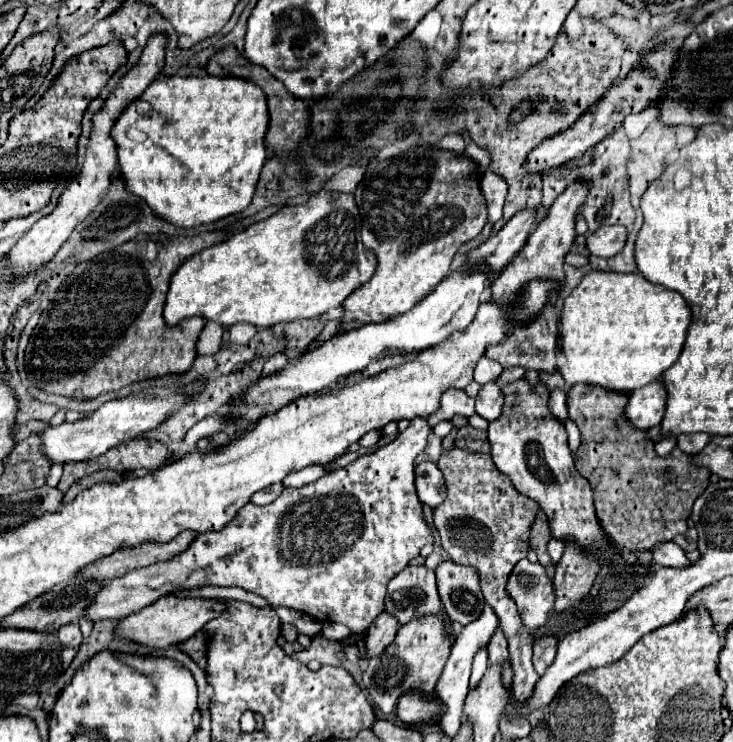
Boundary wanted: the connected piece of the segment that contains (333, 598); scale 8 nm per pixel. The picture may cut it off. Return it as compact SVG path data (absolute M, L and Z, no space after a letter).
M416 416L392 444L360 456L350 466L324 474L308 486L284 488L278 500L266 506L246 504L240 508L236 518L226 524L226 528L198 534L192 544L172 560L132 570L126 576L108 582L106 588L98 592L86 616L92 620L122 620L134 612L140 612L158 598L180 590L200 586L238 586L266 598L274 608L286 606L310 614L320 622L338 622L356 634L366 630L384 610L388 580L396 576L396 572L400 572L412 558L416 558L424 544L434 542L414 488L414 458L426 448L430 430L428 420Z

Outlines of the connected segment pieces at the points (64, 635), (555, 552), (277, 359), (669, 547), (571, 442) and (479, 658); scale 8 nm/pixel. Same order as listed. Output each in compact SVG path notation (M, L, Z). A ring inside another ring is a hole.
M66 624L64 628L60 628L58 638L64 646L70 646L70 648L78 648L82 644L82 632L78 624Z
M552 538L552 540L548 542L548 554L550 554L550 558L552 558L552 562L554 562L554 564L558 564L558 562L560 562L560 558L562 558L564 550L566 550L564 540L556 540L556 538Z
M276 354L274 358L268 358L268 360L266 360L264 370L262 370L262 376L272 376L272 374L280 372L286 364L288 364L288 358L286 358L284 354Z
M674 542L660 544L660 548L652 550L652 556L654 556L654 562L660 564L660 566L668 566L668 568L686 568L686 566L690 566L690 560L686 558L686 552Z
M566 420L566 430L568 430L568 446L570 446L572 454L576 454L576 450L580 448L580 432L578 432L576 424L572 424L572 420Z
M484 650L484 652L476 654L476 660L474 660L474 666L472 666L472 676L470 676L470 690L474 690L478 686L478 682L486 674L486 670L488 670L488 654Z

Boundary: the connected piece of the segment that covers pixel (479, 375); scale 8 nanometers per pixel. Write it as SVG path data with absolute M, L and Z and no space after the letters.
M480 358L478 366L476 366L476 370L474 370L474 380L476 380L478 384L494 382L494 380L500 376L500 372L502 372L500 364L496 364L496 362L490 360L490 358Z

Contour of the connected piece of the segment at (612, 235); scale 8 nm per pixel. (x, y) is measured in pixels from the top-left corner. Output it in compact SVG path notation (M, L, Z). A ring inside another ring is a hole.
M604 226L598 228L590 238L588 238L588 252L592 256L600 258L610 258L618 254L624 244L626 244L626 228L624 226Z

